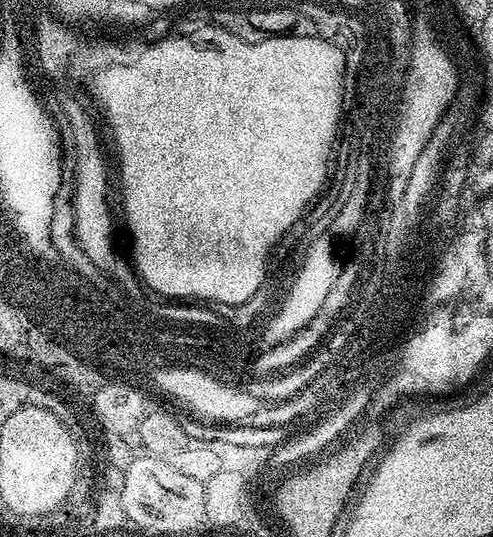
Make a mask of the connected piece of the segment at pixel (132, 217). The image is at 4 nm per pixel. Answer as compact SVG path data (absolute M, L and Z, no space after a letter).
M164 36L164 44L158 45L160 45L160 62L158 62L158 54L156 54L156 41L150 42L144 45L141 55L132 58L134 60L132 66L119 66L119 68L113 68L108 74L100 74L97 78L91 79L91 97L94 100L96 97L97 104L104 109L104 118L108 121L109 128L112 129L116 150L120 153L120 182L124 185L124 214L128 217L128 230L132 233L132 256L130 255L130 258L134 263L135 273L153 295L163 296L168 300L203 300L208 304L221 302L224 306L240 308L264 284L260 279L260 258L264 258L264 250L268 250L268 244L274 244L276 234L282 234L284 226L288 226L288 222L292 222L292 218L296 218L296 214L300 214L304 202L310 200L312 190L316 190L316 186L320 186L320 174L324 174L324 154L328 154L328 137L335 126L336 101L338 101L338 91L341 88L343 70L341 53L334 44L322 39L310 42L267 42L264 46L248 46L248 50L182 50L180 44L171 36Z

